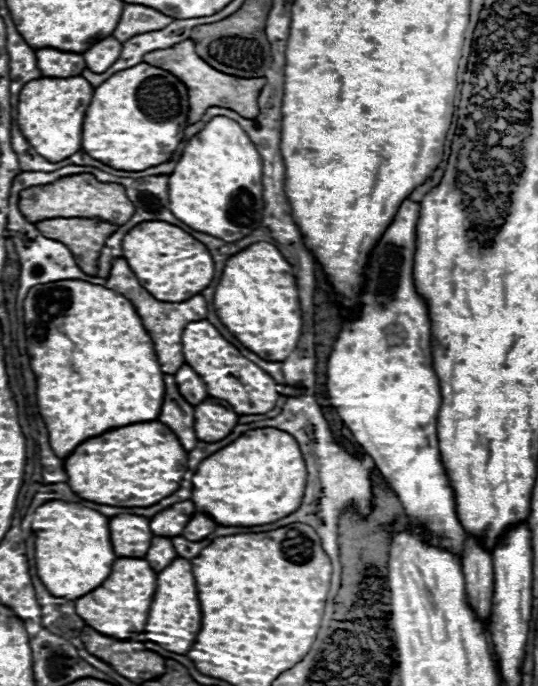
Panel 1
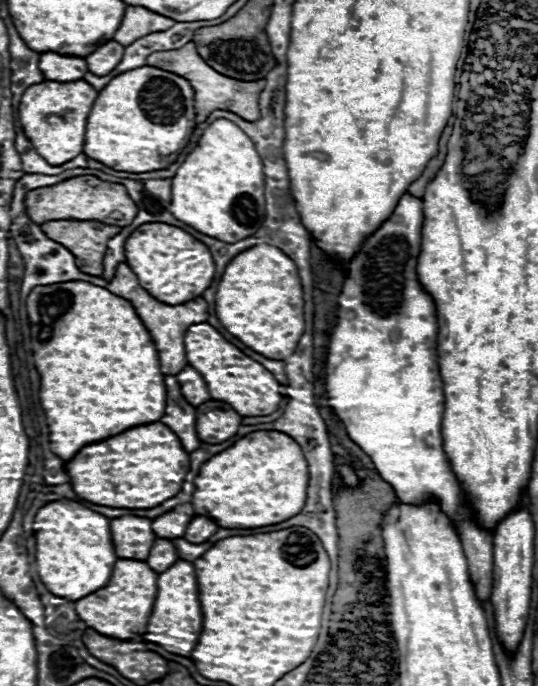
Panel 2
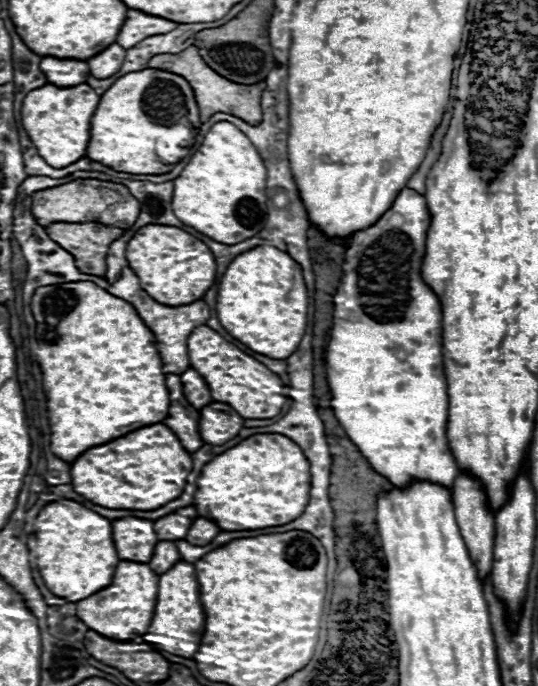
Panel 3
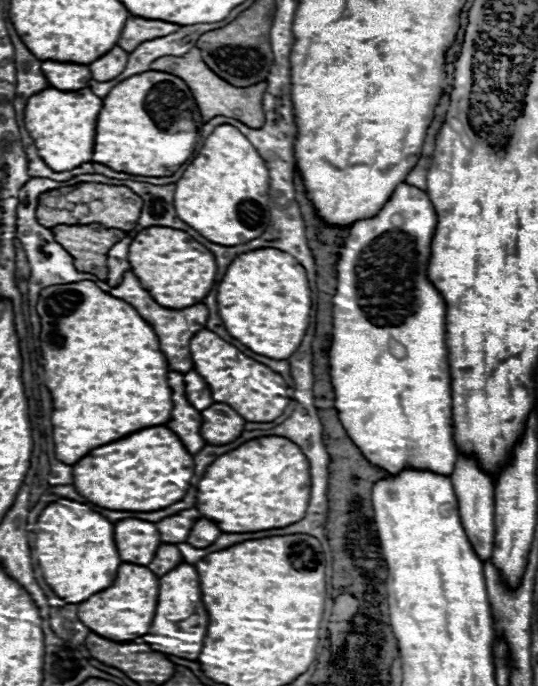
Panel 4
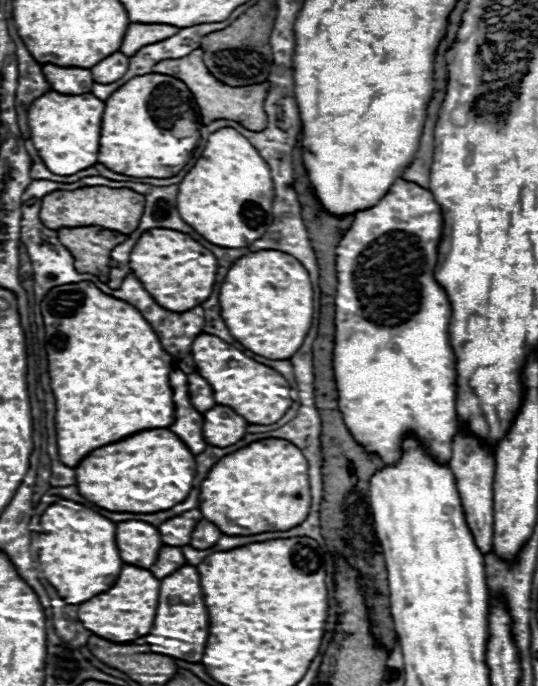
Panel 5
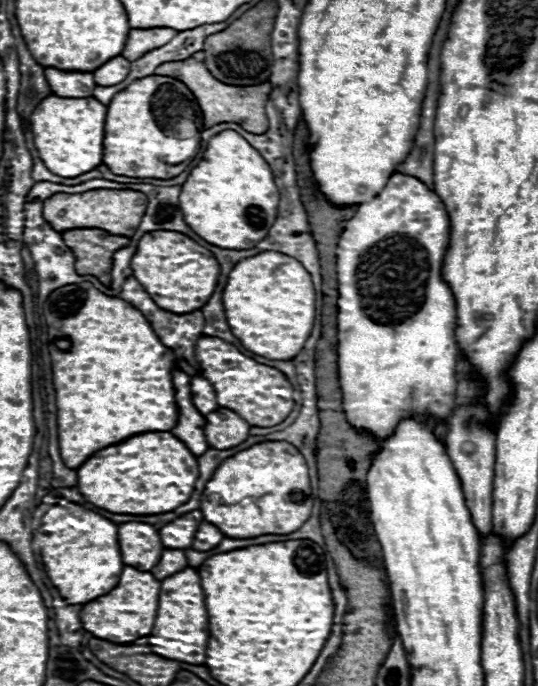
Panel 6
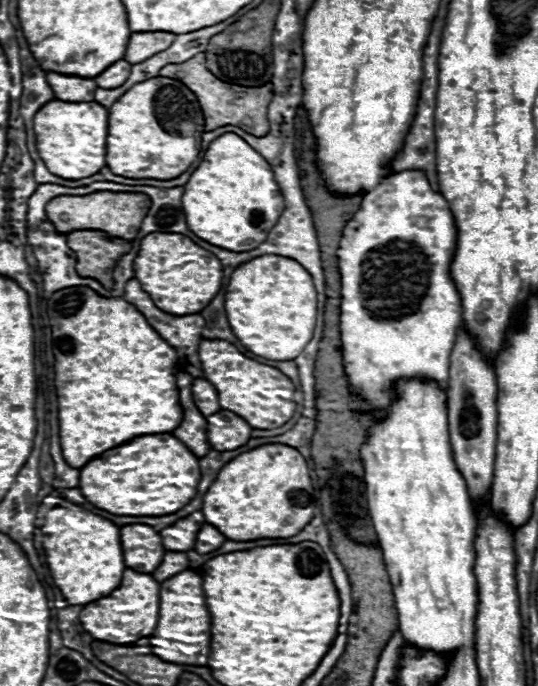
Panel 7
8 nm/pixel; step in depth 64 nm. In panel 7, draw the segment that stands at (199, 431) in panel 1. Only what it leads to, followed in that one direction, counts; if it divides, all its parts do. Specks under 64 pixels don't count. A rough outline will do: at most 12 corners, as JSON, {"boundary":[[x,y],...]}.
{"boundary":[[230,410],[208,416],[206,436],[218,452],[250,440],[252,426]]}

